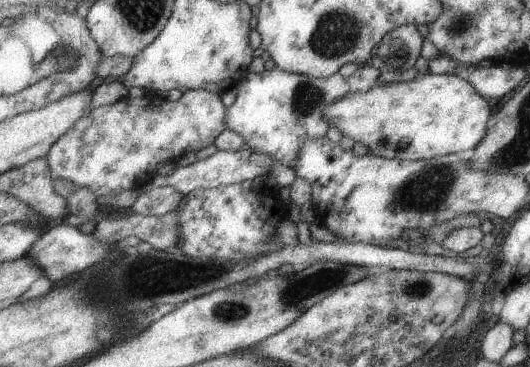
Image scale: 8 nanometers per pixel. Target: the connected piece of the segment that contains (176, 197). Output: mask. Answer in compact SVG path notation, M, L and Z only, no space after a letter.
M163 186L151 189L147 192L142 192L141 196L135 200L132 210L141 216L156 216L165 215L176 211L183 194L177 192L171 186Z

